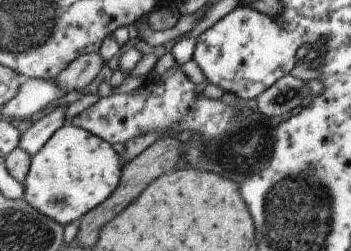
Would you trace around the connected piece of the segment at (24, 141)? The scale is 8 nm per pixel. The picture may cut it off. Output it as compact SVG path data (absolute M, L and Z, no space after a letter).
M59 106L52 109L50 113L46 113L44 117L40 117L38 121L26 129L25 133L19 137L18 149L24 151L29 156L36 155L42 145L60 128L63 127L66 121L64 115L66 106Z

